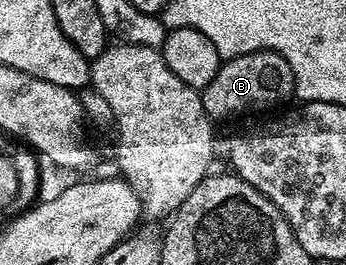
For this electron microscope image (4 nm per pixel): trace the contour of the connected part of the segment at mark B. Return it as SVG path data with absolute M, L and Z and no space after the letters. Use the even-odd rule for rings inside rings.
M258 50L223 60L214 79L200 91L204 111L213 121L242 113L262 111L284 100L295 90L296 80L291 66L275 51Z

